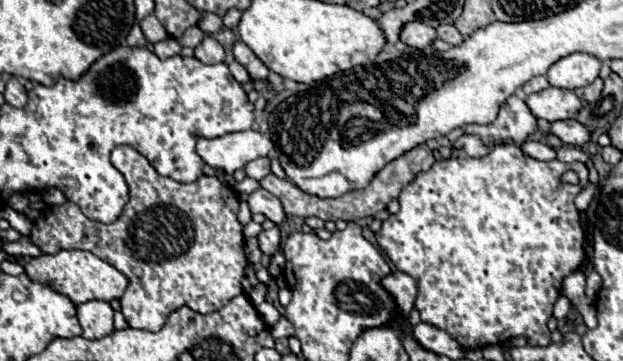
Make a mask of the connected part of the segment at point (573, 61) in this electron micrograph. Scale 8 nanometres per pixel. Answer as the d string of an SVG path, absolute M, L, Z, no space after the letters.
M570 54L548 70L548 80L556 88L564 90L576 90L592 84L600 74L602 62L596 60L592 54Z

